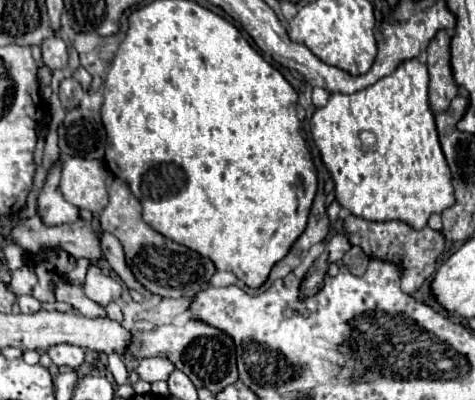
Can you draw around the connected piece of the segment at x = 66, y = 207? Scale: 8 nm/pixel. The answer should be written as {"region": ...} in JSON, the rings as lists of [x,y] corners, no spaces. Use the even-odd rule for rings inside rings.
{"region":[[[61,161],[51,165],[45,185],[37,199],[39,213],[45,225],[63,225],[63,223],[73,223],[79,219],[79,209],[63,199],[59,191],[59,179],[61,179]]]}

